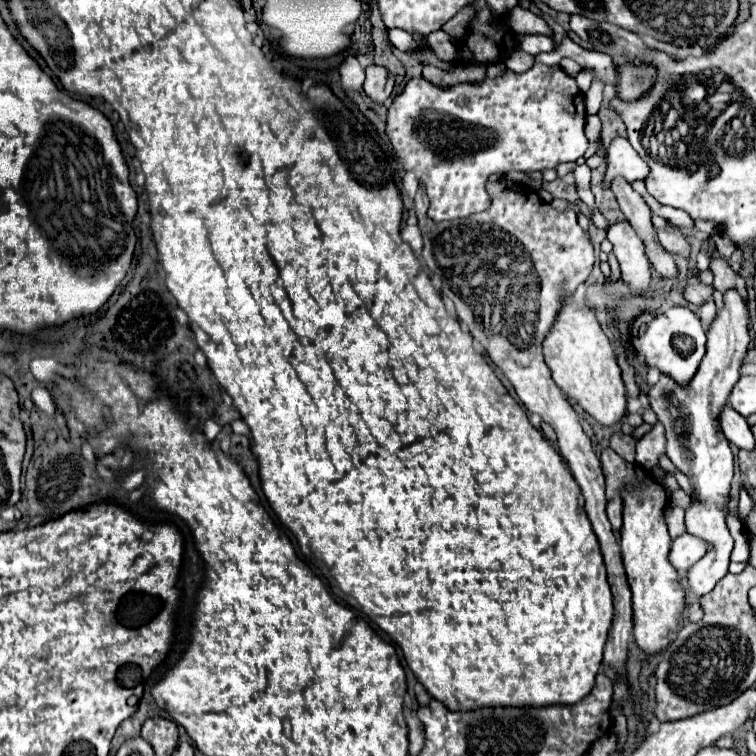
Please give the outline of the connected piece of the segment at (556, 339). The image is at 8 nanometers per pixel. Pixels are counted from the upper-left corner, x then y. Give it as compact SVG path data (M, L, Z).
M574 298L564 302L558 322L552 326L552 332L544 340L544 358L552 370L556 386L580 408L584 408L598 424L614 426L624 416L628 416L626 388L616 364L616 356L612 352L610 338L600 328L588 304L578 304Z

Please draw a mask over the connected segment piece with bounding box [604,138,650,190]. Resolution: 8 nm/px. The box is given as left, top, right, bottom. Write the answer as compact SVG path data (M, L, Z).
M614 138L608 148L608 168L604 176L604 188L610 190L610 184L616 176L626 178L628 182L646 180L648 176L648 162L640 158L640 154L632 148L626 138Z

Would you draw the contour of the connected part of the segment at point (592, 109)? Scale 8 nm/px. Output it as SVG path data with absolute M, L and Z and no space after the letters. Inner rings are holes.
M592 84L592 88L584 94L586 96L586 110L588 114L596 114L602 102L602 88L604 84Z

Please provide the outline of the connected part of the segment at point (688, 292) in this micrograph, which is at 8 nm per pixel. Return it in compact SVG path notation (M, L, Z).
M688 282L684 286L684 298L692 304L702 306L706 300L710 300L714 296L714 286L706 286L702 282Z

